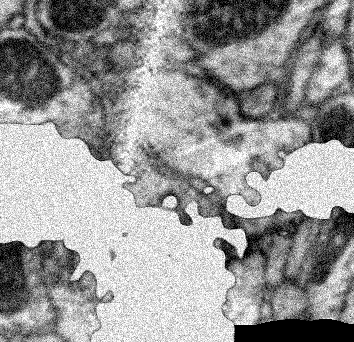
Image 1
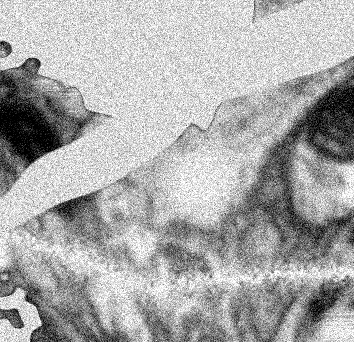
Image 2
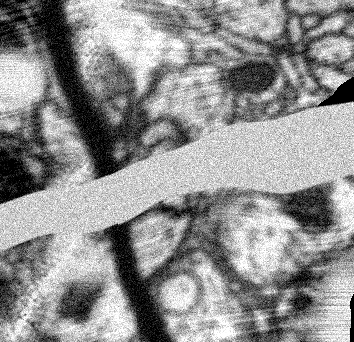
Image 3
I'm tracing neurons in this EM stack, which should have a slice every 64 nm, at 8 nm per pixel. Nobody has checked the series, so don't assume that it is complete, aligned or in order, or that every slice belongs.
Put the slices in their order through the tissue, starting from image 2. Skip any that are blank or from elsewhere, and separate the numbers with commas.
2, 1, 3

